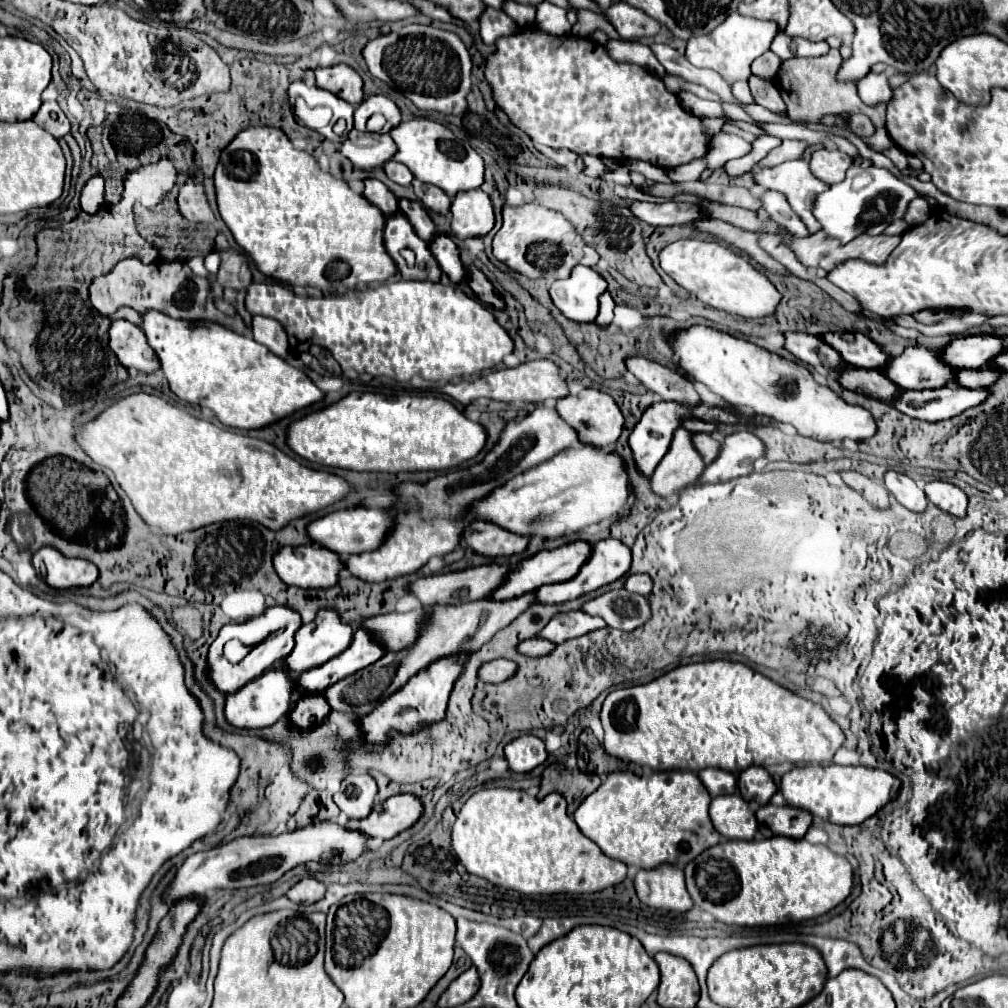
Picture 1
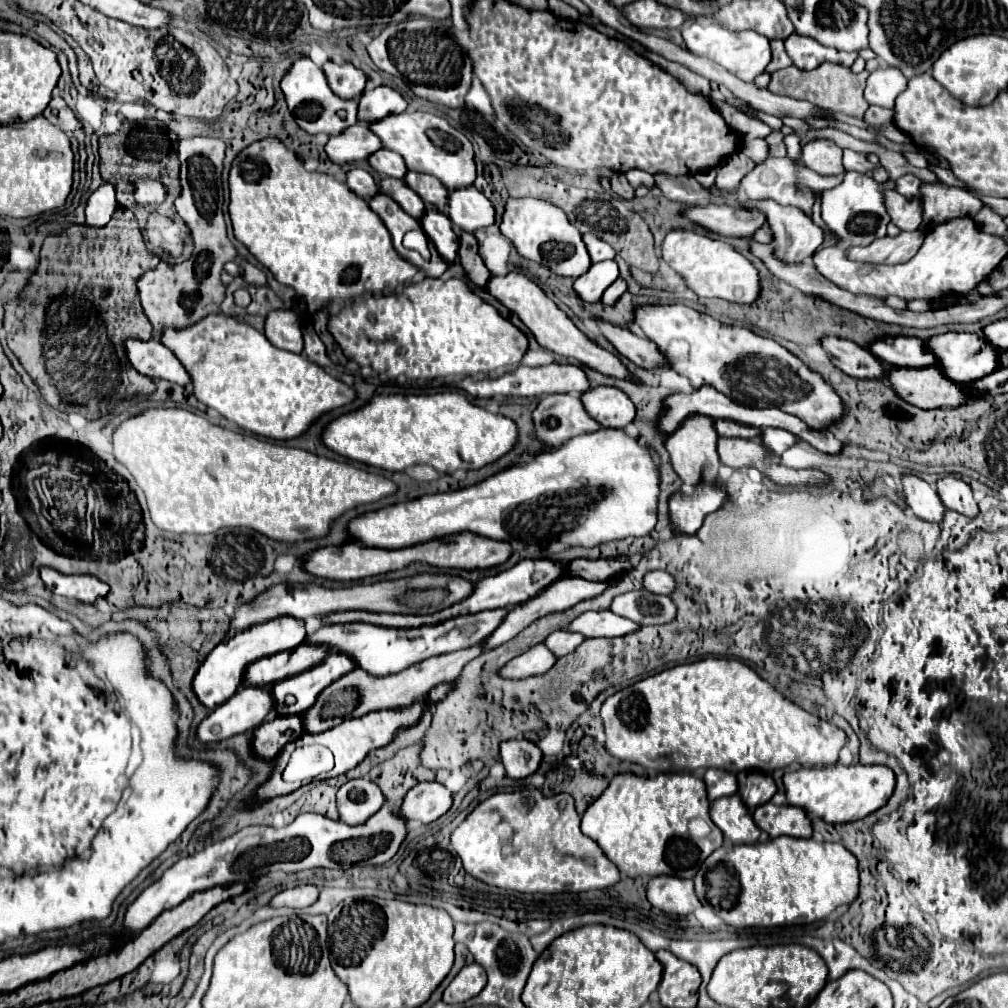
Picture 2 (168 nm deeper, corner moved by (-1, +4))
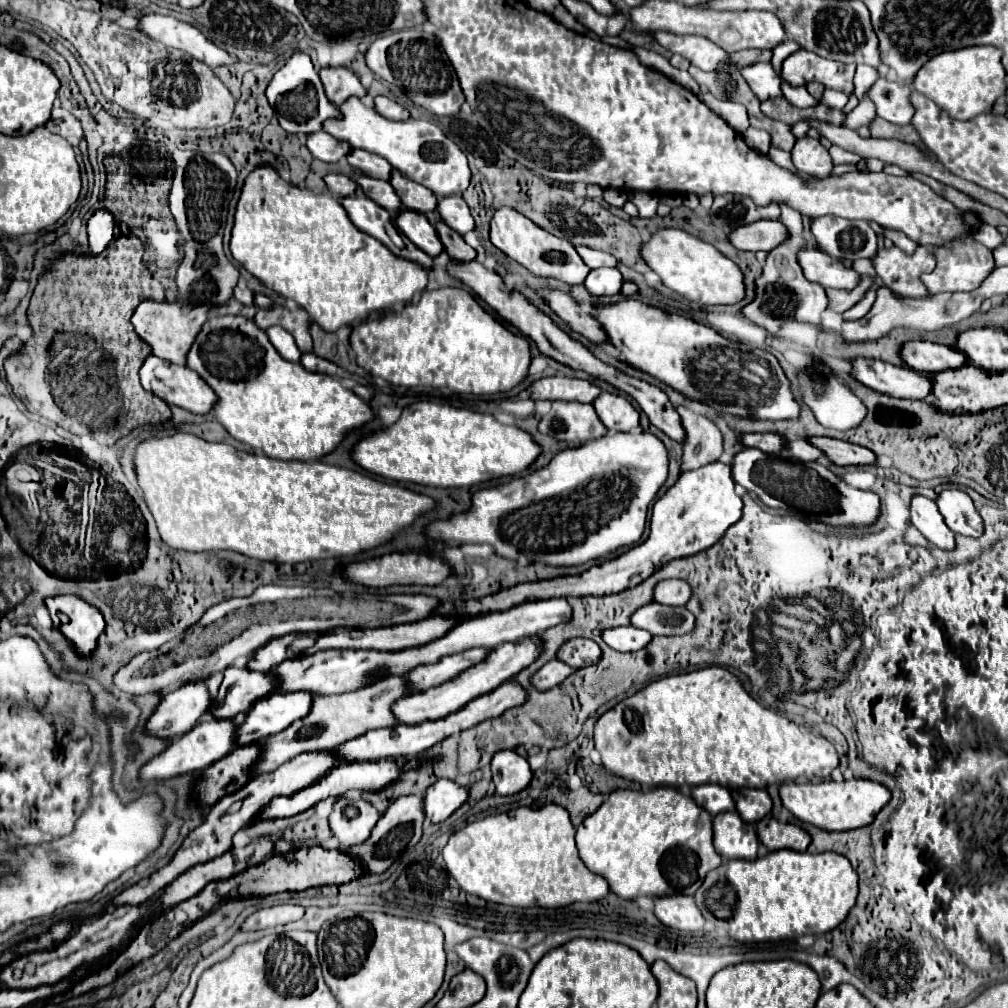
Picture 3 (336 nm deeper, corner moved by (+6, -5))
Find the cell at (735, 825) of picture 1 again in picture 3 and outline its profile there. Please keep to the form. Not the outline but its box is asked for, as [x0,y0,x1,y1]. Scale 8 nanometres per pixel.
[713,812,759,860]

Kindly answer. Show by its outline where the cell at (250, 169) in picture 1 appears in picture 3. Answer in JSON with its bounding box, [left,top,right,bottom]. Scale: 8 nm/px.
[231,166,429,332]

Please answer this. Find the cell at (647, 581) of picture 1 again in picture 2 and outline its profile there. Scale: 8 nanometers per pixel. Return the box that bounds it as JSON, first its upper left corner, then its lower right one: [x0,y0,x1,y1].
[642,571,674,595]

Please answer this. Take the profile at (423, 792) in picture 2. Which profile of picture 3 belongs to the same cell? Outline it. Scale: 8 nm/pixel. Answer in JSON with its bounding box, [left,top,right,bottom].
[425,780,469,822]

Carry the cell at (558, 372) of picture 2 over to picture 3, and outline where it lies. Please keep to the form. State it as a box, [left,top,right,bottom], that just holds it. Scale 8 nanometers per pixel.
[531,376,601,402]

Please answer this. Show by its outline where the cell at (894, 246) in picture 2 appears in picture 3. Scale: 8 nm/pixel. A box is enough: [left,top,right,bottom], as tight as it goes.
[873,246,935,298]

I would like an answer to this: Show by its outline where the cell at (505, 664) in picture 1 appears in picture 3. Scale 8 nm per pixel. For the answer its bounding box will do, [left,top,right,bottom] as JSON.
[533,660,577,690]

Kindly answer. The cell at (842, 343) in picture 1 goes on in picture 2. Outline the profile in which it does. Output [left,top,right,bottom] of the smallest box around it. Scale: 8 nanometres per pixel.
[868,337,936,367]

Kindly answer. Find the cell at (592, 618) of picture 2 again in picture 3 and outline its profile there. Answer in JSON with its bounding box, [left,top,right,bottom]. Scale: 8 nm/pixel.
[603,626,651,652]

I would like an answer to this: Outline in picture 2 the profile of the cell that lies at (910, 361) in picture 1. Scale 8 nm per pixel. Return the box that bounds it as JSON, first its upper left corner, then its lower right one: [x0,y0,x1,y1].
[926,333,998,383]

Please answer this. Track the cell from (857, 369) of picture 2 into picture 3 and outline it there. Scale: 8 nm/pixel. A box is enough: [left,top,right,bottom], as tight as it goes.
[853,358,933,400]

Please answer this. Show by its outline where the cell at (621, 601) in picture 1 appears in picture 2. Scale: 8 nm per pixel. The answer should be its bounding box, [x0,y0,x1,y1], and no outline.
[608,589,676,625]

